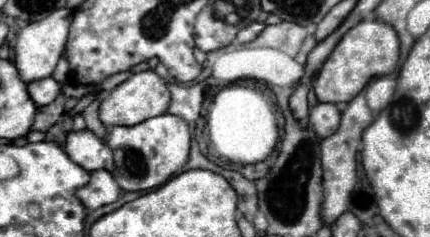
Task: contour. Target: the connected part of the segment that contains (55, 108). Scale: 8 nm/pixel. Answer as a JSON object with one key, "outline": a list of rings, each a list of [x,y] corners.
{"outline":[[[59,95],[53,103],[49,103],[45,107],[39,107],[37,109],[37,121],[35,121],[33,129],[49,131],[49,127],[53,127],[59,121],[59,117],[63,115],[63,105],[65,105],[65,97]]]}

